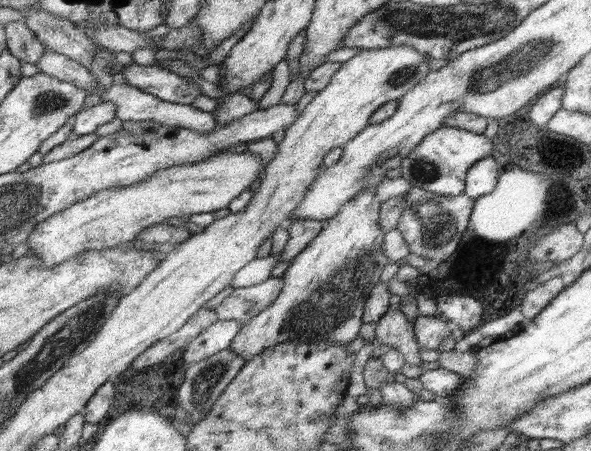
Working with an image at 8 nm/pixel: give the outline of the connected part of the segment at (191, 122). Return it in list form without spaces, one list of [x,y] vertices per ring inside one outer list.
[[[115,82],[110,88],[103,92],[102,99],[105,102],[111,101],[115,103],[115,107],[117,107],[115,117],[120,118],[122,121],[150,120],[164,125],[173,125],[174,127],[190,128],[200,133],[213,131],[215,125],[217,125],[213,113],[201,111],[192,105],[165,102],[153,96],[153,94],[139,90],[129,84]]]

